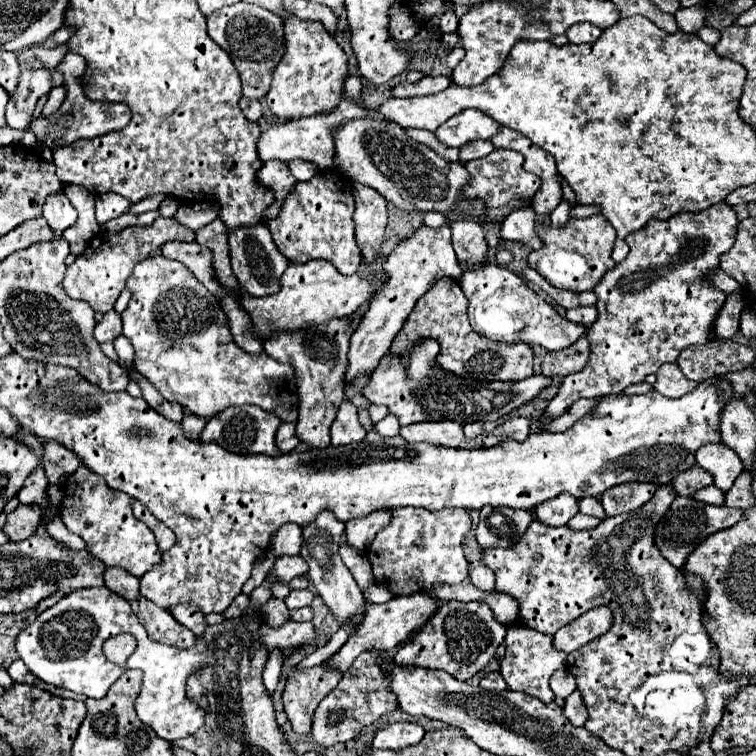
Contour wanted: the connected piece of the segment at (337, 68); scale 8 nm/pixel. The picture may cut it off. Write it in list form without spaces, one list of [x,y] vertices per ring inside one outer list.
[[[297,16],[285,20],[285,38],[285,56],[275,68],[271,90],[265,96],[265,102],[271,112],[283,122],[291,122],[303,116],[327,114],[335,110],[343,100],[345,80],[349,76],[347,56],[343,48],[329,36],[321,22],[299,20]]]

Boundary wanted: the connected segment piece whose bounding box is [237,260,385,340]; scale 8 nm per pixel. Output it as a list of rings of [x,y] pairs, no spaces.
[[[309,260],[305,264],[291,262],[287,266],[287,270],[281,276],[279,292],[275,292],[271,296],[255,298],[239,286],[237,296],[239,296],[243,310],[251,316],[251,322],[253,322],[251,334],[255,338],[267,340],[275,332],[303,330],[311,324],[325,324],[333,318],[349,318],[377,292],[377,288],[383,284],[383,280],[385,280],[383,270],[343,276],[327,260]]]

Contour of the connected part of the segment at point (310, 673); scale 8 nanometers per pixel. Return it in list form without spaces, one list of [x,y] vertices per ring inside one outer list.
[[[327,662],[299,670],[299,664],[291,664],[283,688],[283,704],[287,718],[297,734],[309,734],[313,714],[319,702],[339,684],[343,672],[331,668]]]

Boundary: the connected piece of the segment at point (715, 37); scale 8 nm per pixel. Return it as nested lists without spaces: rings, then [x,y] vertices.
[[[705,26],[703,30],[699,30],[699,34],[697,34],[703,42],[707,42],[707,44],[711,44],[711,46],[715,46],[717,42],[719,42],[719,38],[721,38],[721,32],[717,30],[717,28],[711,28],[711,26]]]

